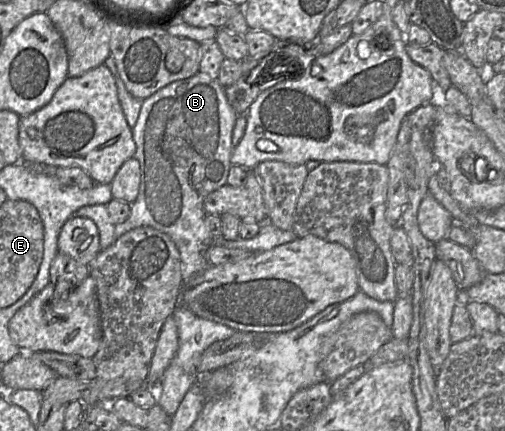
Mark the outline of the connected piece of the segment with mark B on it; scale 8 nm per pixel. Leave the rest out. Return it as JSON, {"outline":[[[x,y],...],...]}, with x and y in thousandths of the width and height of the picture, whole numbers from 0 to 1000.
{"outline":[[[214,132],[206,142],[206,151],[218,160],[228,181],[240,248],[255,292],[261,297],[261,316],[269,334],[265,364],[277,378],[279,415],[273,455],[259,473],[257,499],[246,517],[226,520],[218,508],[212,476],[204,473],[164,478],[145,499],[178,506],[186,513],[196,536],[198,580],[212,578],[238,548],[265,529],[303,527],[331,543],[350,571],[358,599],[358,638],[364,666],[372,650],[382,647],[384,640],[416,617],[406,585],[420,566],[515,585],[537,580],[588,552],[580,534],[558,534],[533,515],[517,517],[511,543],[497,555],[471,552],[453,559],[440,548],[422,550],[418,545],[408,520],[410,494],[402,471],[412,450],[450,425],[451,399],[459,383],[455,374],[461,350],[459,309],[471,271],[450,232],[446,204],[430,183],[394,165],[380,179],[339,190],[285,232],[265,225],[253,213],[234,172],[224,132]]]}

